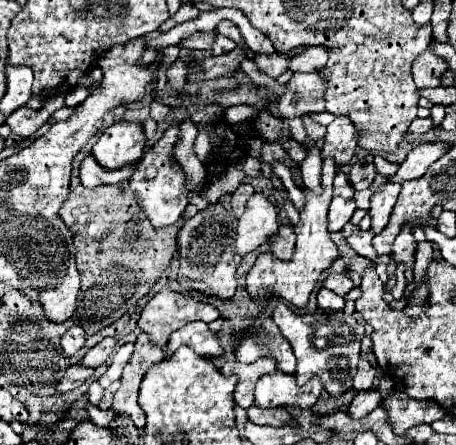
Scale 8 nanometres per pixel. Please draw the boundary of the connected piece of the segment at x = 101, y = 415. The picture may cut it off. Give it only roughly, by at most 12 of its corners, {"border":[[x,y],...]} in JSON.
{"border":[[85,405],[91,423],[107,427],[115,417],[113,409],[103,411],[99,407]]}

